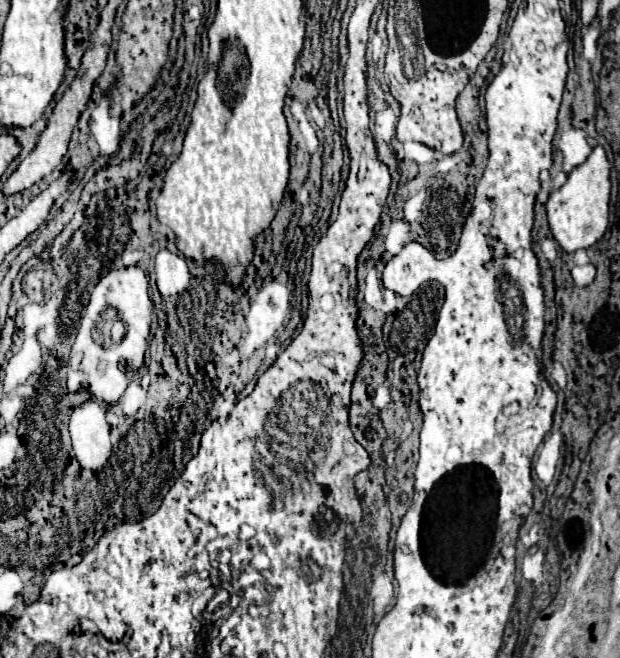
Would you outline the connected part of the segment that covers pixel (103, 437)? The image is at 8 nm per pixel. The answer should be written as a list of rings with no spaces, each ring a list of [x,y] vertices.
[[[94,398],[76,406],[70,414],[70,436],[76,460],[82,468],[96,470],[106,464],[112,454],[110,426],[104,408]]]

